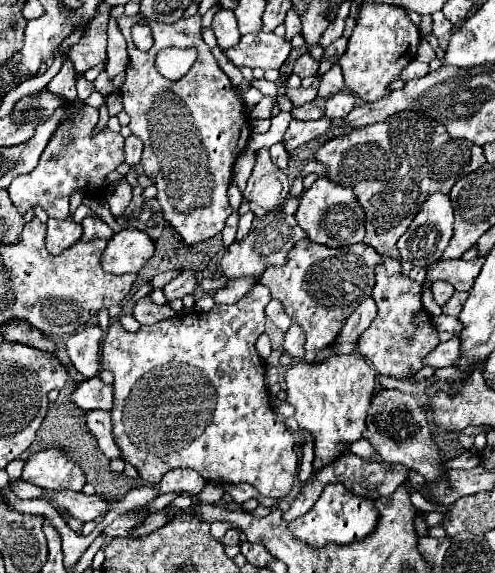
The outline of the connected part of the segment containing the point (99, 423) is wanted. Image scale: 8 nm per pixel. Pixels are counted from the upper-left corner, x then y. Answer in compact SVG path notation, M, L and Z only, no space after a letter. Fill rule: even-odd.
M108 410L86 412L86 420L88 420L88 428L96 436L98 446L104 452L104 456L108 460L114 460L114 458L124 460L120 448L114 442L114 436L112 436L112 416L110 416L110 412Z

